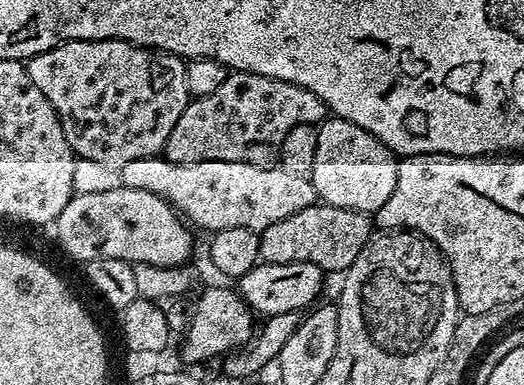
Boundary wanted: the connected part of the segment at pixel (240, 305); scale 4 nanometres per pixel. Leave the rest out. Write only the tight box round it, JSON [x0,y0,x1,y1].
[181,287,253,363]

